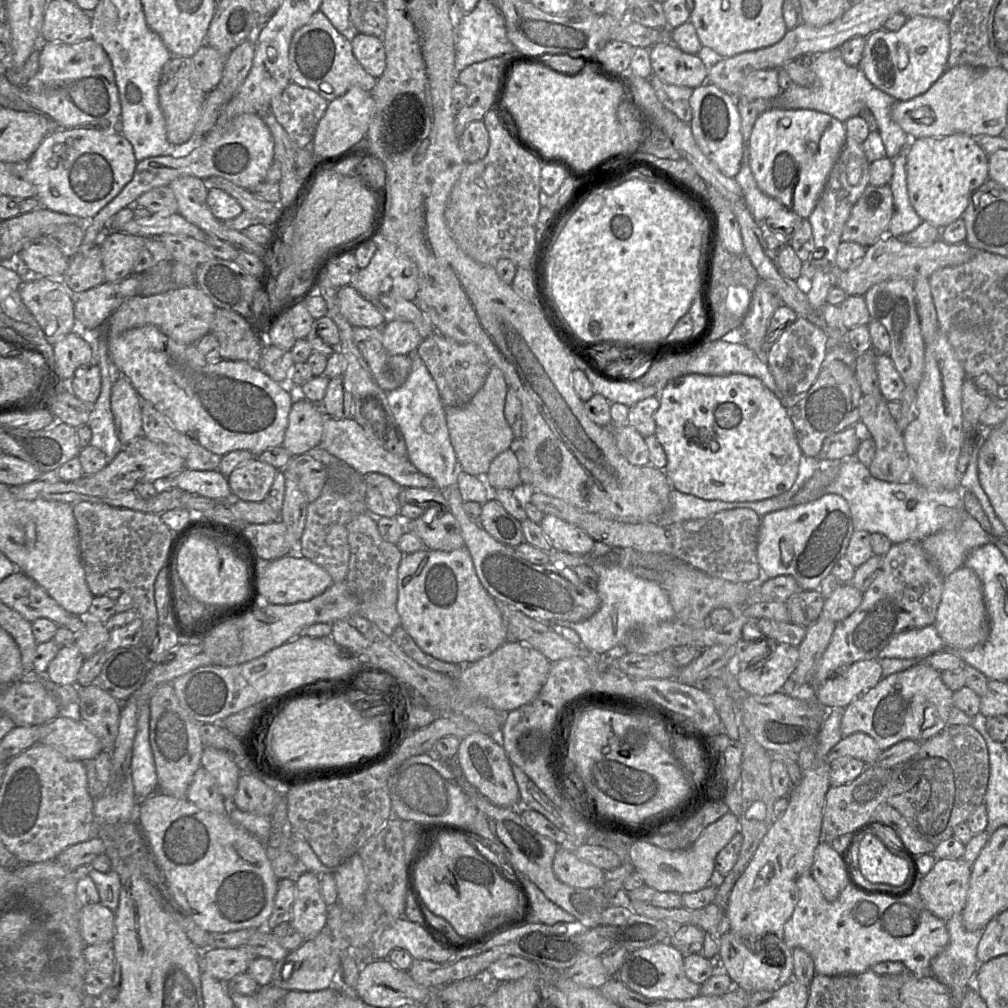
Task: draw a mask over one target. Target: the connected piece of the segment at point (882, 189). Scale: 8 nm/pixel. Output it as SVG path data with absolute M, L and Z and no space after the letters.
M868 185L844 225L842 242L855 242L865 248L872 246L889 233L893 213L890 185Z

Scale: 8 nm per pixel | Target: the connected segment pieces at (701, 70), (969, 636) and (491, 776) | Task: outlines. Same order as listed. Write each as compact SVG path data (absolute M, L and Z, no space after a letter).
M658 42L649 48L652 74L663 83L696 88L707 81L708 68L698 55L681 51L669 42Z
M961 566L945 579L934 626L949 648L969 650L986 641L990 625L984 603L983 587L972 569Z
M481 731L472 733L460 739L455 758L466 780L491 803L510 808L518 802L519 789L512 772L511 762L498 737L492 737Z

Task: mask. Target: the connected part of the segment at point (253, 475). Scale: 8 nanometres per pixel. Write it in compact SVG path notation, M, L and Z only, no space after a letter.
M253 458L227 477L233 497L244 501L264 502L279 470Z

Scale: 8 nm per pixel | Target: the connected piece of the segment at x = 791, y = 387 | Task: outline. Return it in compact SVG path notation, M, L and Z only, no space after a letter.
M799 317L769 348L767 366L773 376L783 405L790 409L816 381L828 350L828 335L820 327Z

